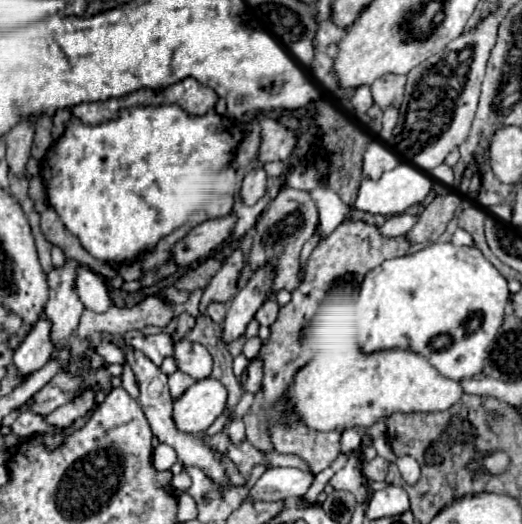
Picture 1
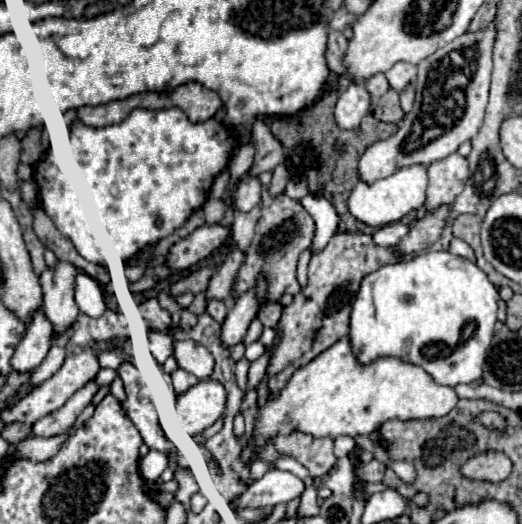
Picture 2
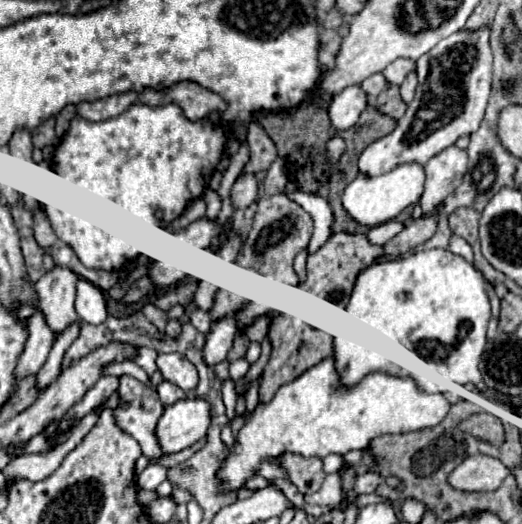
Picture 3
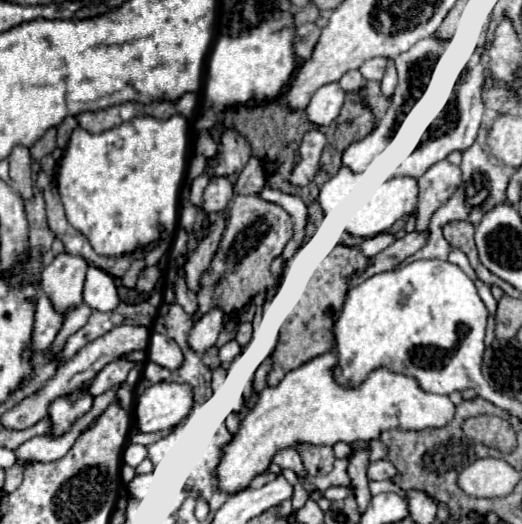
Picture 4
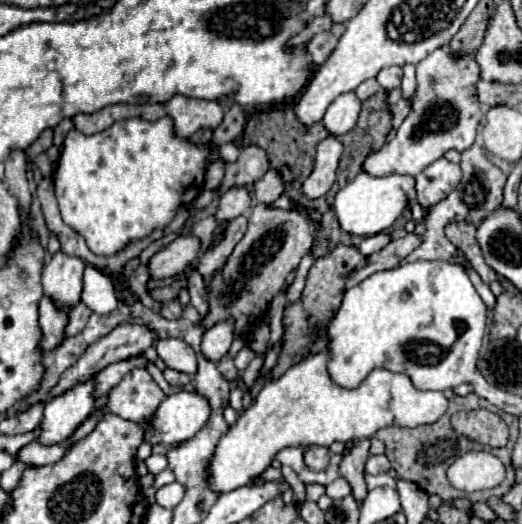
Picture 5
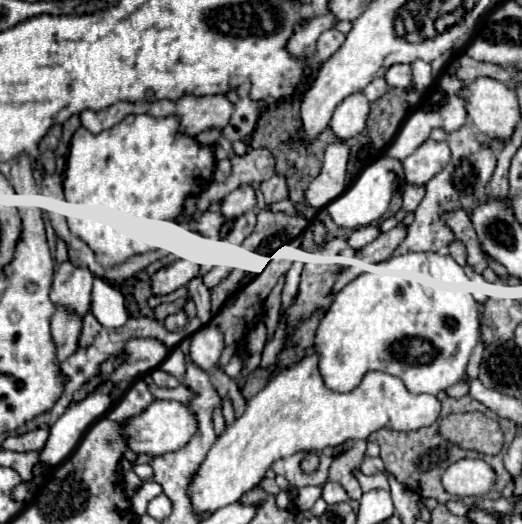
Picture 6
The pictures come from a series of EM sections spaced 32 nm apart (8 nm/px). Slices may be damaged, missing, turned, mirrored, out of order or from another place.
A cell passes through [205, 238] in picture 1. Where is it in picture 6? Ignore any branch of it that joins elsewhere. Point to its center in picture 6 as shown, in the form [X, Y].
[168, 279]

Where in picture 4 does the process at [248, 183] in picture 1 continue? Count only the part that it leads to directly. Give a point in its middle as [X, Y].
[218, 194]

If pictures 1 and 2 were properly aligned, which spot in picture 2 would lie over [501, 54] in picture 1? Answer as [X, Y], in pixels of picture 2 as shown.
[510, 47]

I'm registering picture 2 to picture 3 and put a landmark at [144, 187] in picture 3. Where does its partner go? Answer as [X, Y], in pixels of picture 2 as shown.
[144, 196]

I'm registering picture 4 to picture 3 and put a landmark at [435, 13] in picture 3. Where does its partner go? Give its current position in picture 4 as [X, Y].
[412, 14]

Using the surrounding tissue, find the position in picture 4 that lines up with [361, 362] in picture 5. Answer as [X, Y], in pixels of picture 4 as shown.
[362, 365]

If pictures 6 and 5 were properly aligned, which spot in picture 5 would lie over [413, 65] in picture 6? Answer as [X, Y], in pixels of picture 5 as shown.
[401, 66]

